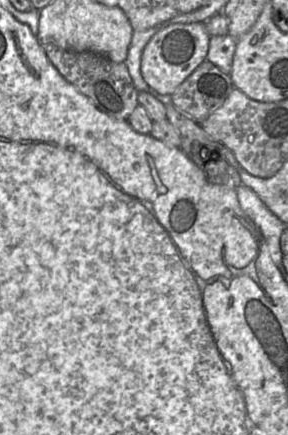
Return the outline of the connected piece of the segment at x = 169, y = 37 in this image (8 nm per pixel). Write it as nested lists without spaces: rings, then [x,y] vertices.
[[[202,22],[170,24],[160,29],[146,44],[141,59],[141,74],[158,96],[171,96],[205,60],[210,35]]]

